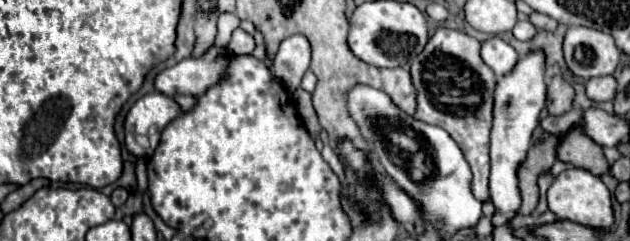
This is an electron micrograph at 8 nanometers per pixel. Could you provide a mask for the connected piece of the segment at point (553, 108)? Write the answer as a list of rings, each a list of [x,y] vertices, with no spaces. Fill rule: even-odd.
[[[555,75],[547,87],[547,109],[549,115],[563,115],[571,109],[573,103],[573,87],[561,77]]]

